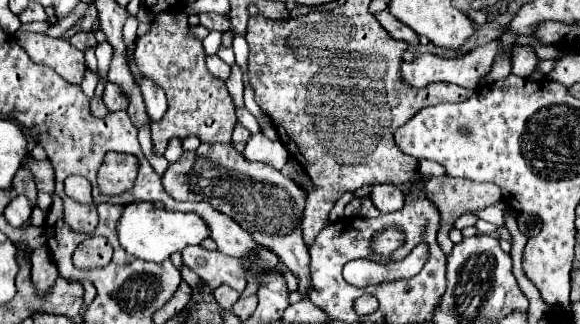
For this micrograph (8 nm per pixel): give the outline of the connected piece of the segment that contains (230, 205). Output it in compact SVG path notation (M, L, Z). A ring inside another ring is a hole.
M202 143L194 151L170 163L162 185L176 201L208 201L222 213L236 219L258 245L272 249L280 261L296 275L298 293L308 299L308 247L302 241L302 215L308 193L290 177L270 165L246 161L232 145Z

